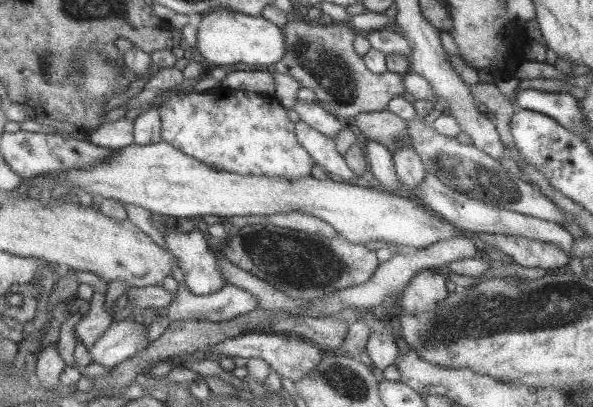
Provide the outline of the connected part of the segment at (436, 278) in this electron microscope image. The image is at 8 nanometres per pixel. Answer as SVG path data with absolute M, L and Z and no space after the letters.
M430 269L421 270L410 278L403 288L400 306L405 310L428 311L441 300L445 300L447 290L444 286L446 276Z

